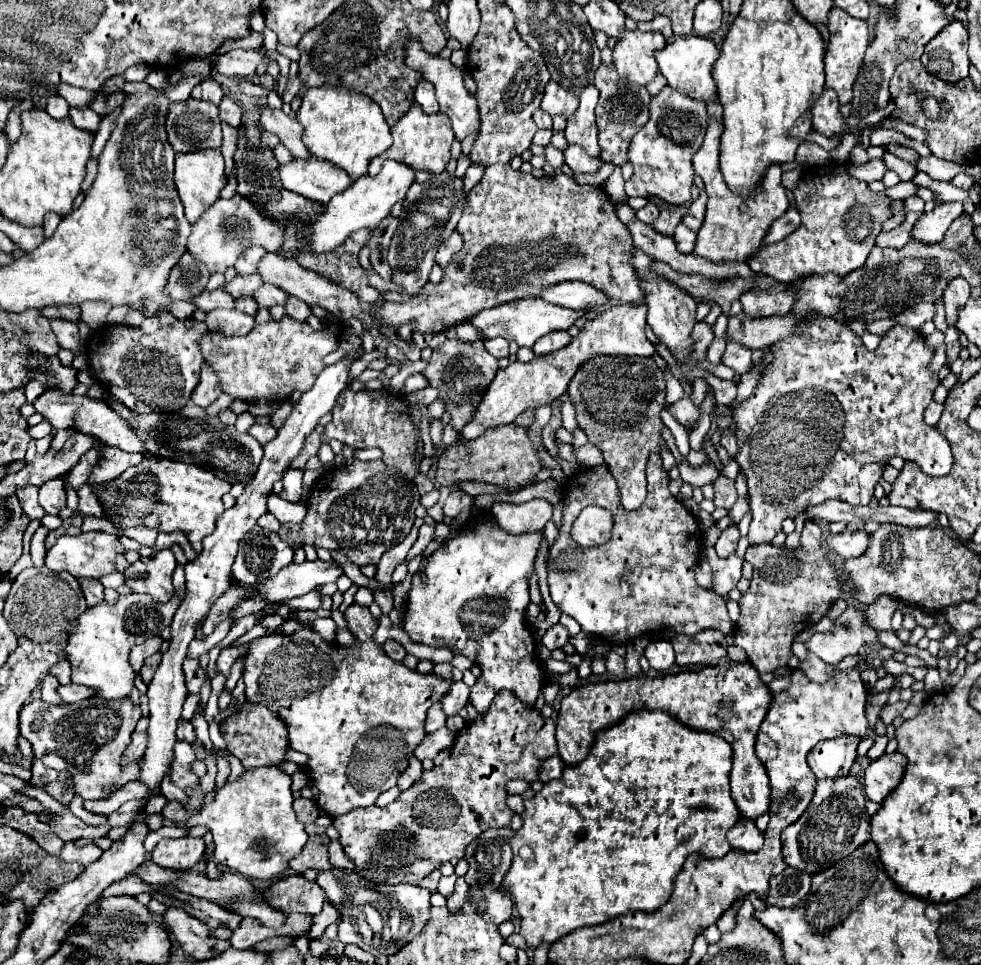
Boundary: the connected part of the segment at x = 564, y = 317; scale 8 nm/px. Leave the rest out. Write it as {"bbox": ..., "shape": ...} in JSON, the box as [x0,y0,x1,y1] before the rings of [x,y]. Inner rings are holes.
{"bbox":[468,298,584,348],"shape":[[[522,298],[522,300],[514,300],[502,306],[496,306],[492,310],[480,310],[476,316],[472,316],[468,322],[484,336],[484,338],[496,338],[502,336],[510,342],[518,342],[518,346],[528,346],[532,348],[536,344],[538,338],[542,338],[544,334],[552,332],[552,330],[568,330],[576,318],[580,318],[584,312],[576,312],[576,310],[568,310],[556,304],[548,304],[542,298]]]}

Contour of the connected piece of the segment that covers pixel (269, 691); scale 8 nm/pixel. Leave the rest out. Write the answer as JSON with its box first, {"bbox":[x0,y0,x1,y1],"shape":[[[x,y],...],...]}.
{"bbox":[242,604,448,816],"shape":[[[352,604],[348,610],[346,610],[346,618],[348,618],[348,630],[356,636],[356,644],[354,646],[339,646],[338,643],[330,644],[326,640],[322,640],[310,624],[302,626],[298,632],[294,634],[266,634],[266,636],[260,636],[256,640],[252,640],[248,644],[248,652],[242,656],[244,660],[244,668],[242,668],[242,678],[244,678],[244,684],[246,684],[246,700],[250,704],[264,704],[268,706],[274,714],[278,714],[282,718],[282,722],[286,724],[288,728],[288,748],[296,750],[296,752],[302,752],[308,756],[308,764],[306,764],[306,774],[310,776],[312,784],[318,788],[318,806],[328,812],[330,816],[338,816],[338,814],[344,814],[344,812],[350,812],[354,808],[360,808],[360,806],[370,806],[376,802],[376,798],[390,790],[392,786],[396,786],[396,780],[398,776],[408,768],[408,762],[410,758],[414,756],[414,750],[416,746],[422,742],[422,738],[426,736],[426,730],[424,730],[424,724],[426,724],[426,712],[428,708],[436,702],[436,700],[442,700],[444,694],[448,692],[448,684],[442,682],[442,678],[438,678],[436,674],[418,674],[416,670],[408,670],[404,664],[400,662],[394,662],[390,660],[374,642],[372,642],[372,634],[374,630],[378,628],[378,620],[370,614],[370,610],[366,606],[360,606],[360,604]]]}

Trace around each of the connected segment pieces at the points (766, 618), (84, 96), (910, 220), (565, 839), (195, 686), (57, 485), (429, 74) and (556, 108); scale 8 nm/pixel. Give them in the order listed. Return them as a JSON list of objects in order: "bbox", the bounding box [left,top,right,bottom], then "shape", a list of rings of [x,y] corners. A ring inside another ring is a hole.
[{"bbox":[734,522,842,672],"shape":[[[806,522],[800,550],[758,544],[746,550],[746,560],[754,566],[750,588],[740,598],[740,620],[734,626],[734,644],[744,648],[758,672],[774,672],[788,664],[794,636],[826,616],[828,608],[840,598],[842,584],[834,564],[822,546],[822,530],[816,522]],[[818,552],[818,554],[814,554]],[[804,554],[804,556],[802,556]]]},{"bbox":[58,84,98,108],"shape":[[[58,84],[58,88],[60,88],[60,96],[64,100],[68,100],[70,106],[76,106],[76,108],[90,106],[92,100],[94,100],[94,96],[98,94],[94,90],[70,90],[68,84]]]},{"bbox":[876,212,922,248],"shape":[[[906,212],[906,216],[904,216],[904,222],[898,226],[898,228],[894,228],[894,230],[890,230],[890,232],[886,232],[886,234],[880,234],[878,238],[876,238],[876,244],[878,246],[892,246],[892,248],[902,248],[910,238],[912,238],[912,228],[914,228],[914,224],[918,222],[918,218],[922,216],[922,212]]]},{"bbox":[502,710,740,948],"shape":[[[638,710],[628,714],[622,722],[614,724],[612,728],[606,728],[604,732],[596,734],[596,742],[592,746],[592,752],[588,754],[586,760],[582,760],[576,766],[566,766],[562,778],[550,780],[544,784],[540,792],[532,800],[526,800],[526,810],[522,814],[524,826],[516,832],[516,836],[510,840],[512,852],[514,852],[514,862],[506,878],[502,880],[504,890],[516,900],[518,914],[520,914],[520,936],[526,940],[530,948],[536,948],[540,944],[554,944],[562,936],[584,928],[584,926],[598,926],[604,922],[610,922],[626,912],[654,912],[672,894],[672,884],[678,872],[682,870],[684,860],[690,854],[702,854],[704,858],[722,858],[726,856],[732,848],[726,840],[726,832],[740,820],[740,812],[730,796],[730,784],[728,784],[728,774],[730,774],[730,758],[732,758],[732,748],[730,744],[712,734],[712,732],[702,732],[688,728],[680,724],[676,718],[668,716],[666,712],[658,710]]]},{"bbox":[186,666,206,694],"shape":[[[198,666],[198,670],[196,670],[196,676],[186,684],[188,686],[188,692],[190,694],[194,694],[194,692],[200,692],[200,688],[202,688],[202,684],[204,684],[204,680],[206,680],[206,674],[204,674],[204,668],[202,666]]]},{"bbox":[40,478,66,514],"shape":[[[62,478],[48,480],[40,486],[40,506],[48,514],[58,514],[66,506],[66,486]]]},{"bbox":[406,42,480,142],"shape":[[[408,42],[406,48],[408,48],[406,64],[410,64],[410,68],[420,70],[424,80],[428,80],[436,86],[436,98],[440,102],[440,112],[444,112],[452,120],[452,128],[454,128],[454,134],[456,134],[458,142],[462,142],[470,134],[478,134],[480,132],[480,108],[478,108],[478,102],[476,102],[474,94],[464,88],[464,80],[462,80],[464,72],[454,68],[450,60],[442,60],[440,56],[426,54],[422,50],[422,46],[416,44],[416,42]]]},{"bbox":[540,82,578,118],"shape":[[[548,82],[540,108],[550,116],[572,118],[572,114],[578,108],[578,98],[572,92],[560,88],[556,82]]]}]

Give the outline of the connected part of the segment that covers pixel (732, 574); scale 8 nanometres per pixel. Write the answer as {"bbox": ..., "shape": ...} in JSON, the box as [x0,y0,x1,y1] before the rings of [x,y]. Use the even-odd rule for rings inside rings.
{"bbox":[702,548,742,596],"shape":[[[704,548],[702,560],[712,566],[712,590],[720,596],[728,596],[728,592],[734,590],[742,578],[742,560],[736,554],[718,560],[714,548]]]}

